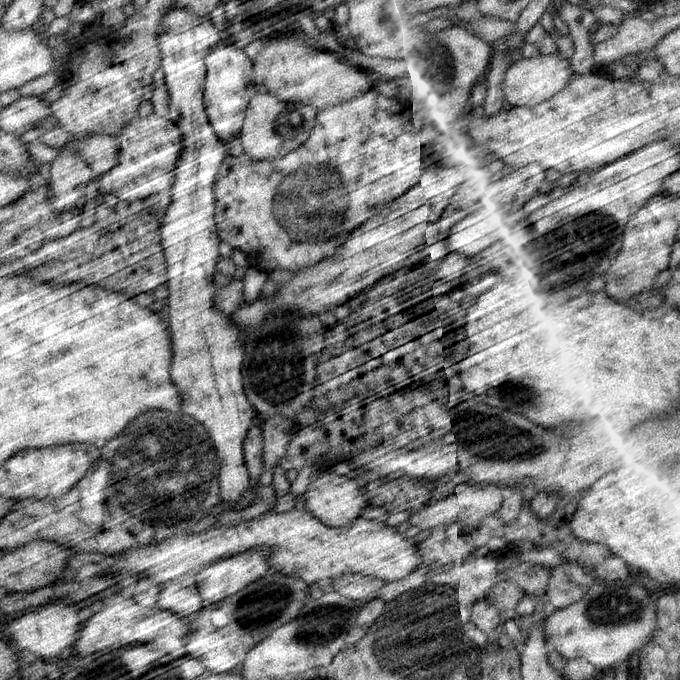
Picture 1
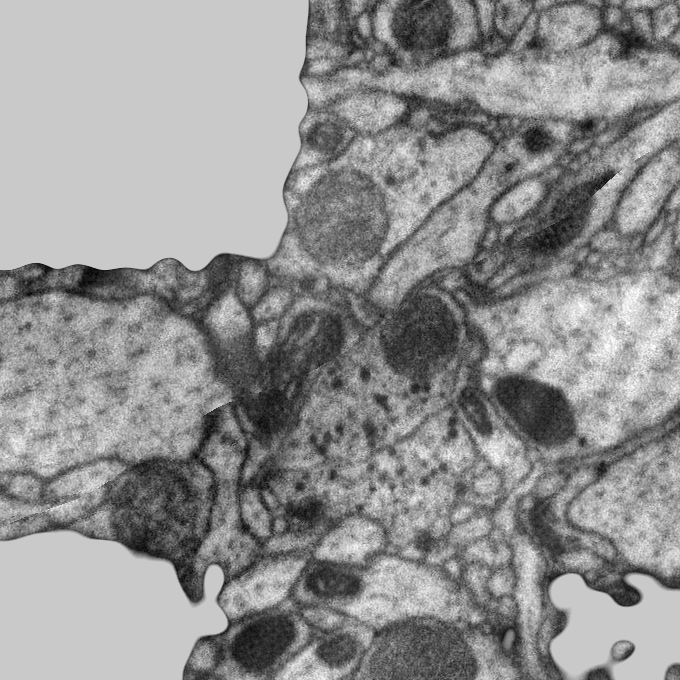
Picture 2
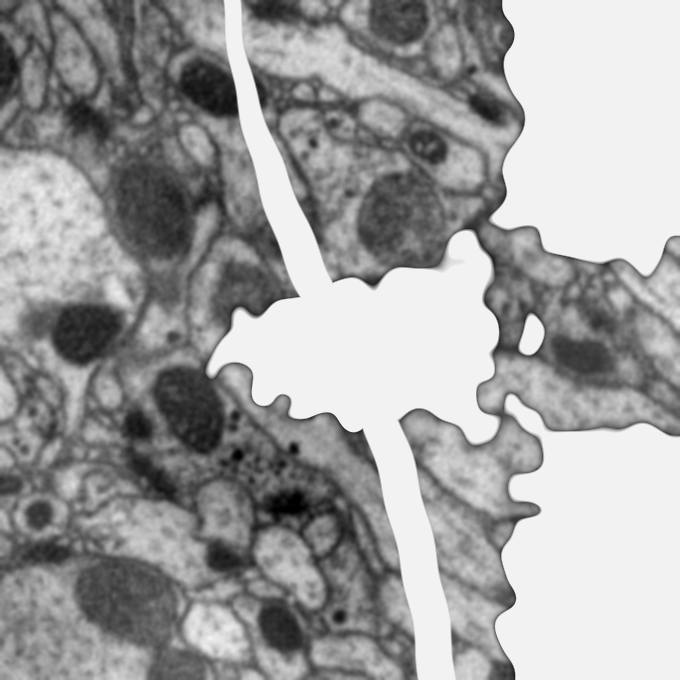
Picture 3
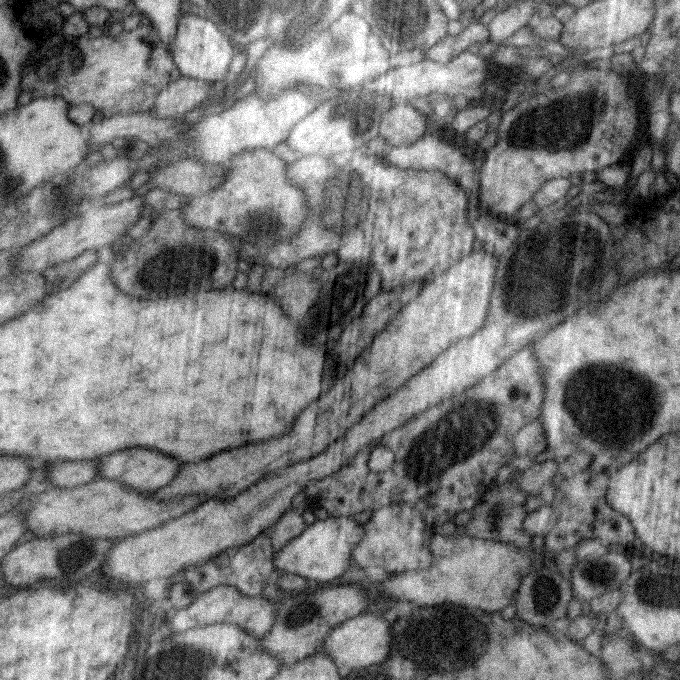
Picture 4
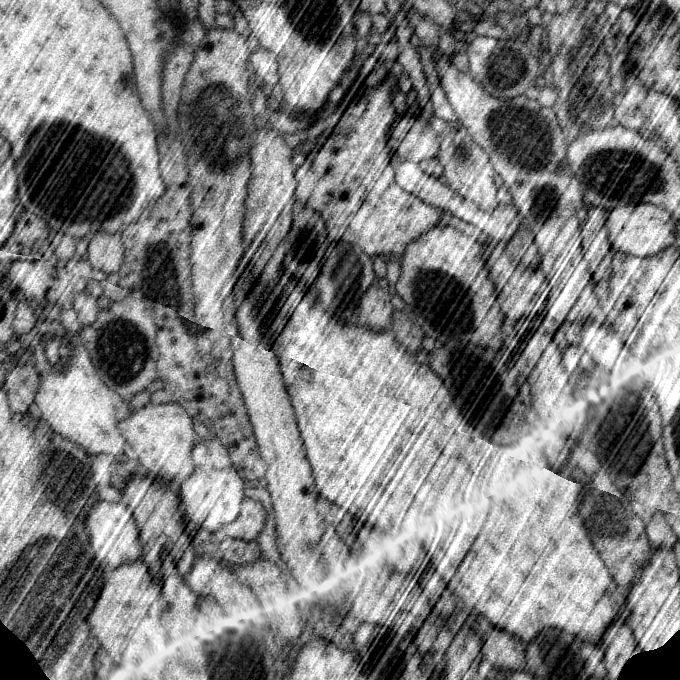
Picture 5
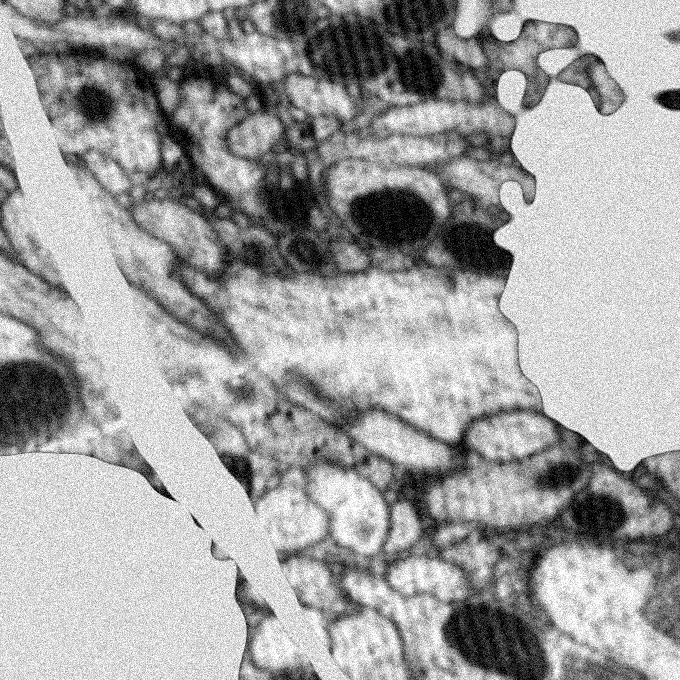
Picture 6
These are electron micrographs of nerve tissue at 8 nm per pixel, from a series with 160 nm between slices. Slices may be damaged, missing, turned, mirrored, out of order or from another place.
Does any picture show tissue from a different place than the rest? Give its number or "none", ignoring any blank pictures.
none

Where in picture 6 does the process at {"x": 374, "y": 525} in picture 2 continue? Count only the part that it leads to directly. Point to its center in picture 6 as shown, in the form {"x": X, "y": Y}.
{"x": 285, "y": 519}

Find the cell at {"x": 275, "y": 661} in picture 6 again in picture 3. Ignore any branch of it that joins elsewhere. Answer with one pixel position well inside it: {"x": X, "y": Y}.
{"x": 215, "y": 631}

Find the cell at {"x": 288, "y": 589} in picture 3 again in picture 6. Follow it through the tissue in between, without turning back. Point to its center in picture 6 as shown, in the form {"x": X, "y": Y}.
{"x": 359, "y": 519}

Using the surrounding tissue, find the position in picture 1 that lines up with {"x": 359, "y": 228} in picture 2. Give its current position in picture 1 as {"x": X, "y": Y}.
{"x": 335, "y": 206}

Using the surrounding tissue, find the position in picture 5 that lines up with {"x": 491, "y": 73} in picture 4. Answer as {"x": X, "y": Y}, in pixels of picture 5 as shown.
{"x": 400, "y": 42}

